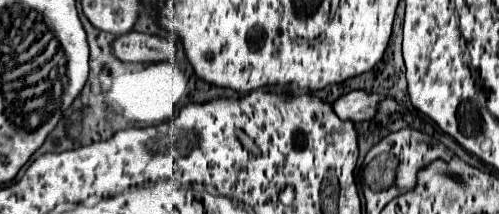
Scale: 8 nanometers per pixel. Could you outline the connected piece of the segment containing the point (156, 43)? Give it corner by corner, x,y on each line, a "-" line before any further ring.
128,32
118,36
112,44
112,52
122,62
160,62
170,60
178,46
160,36
150,36
142,32

